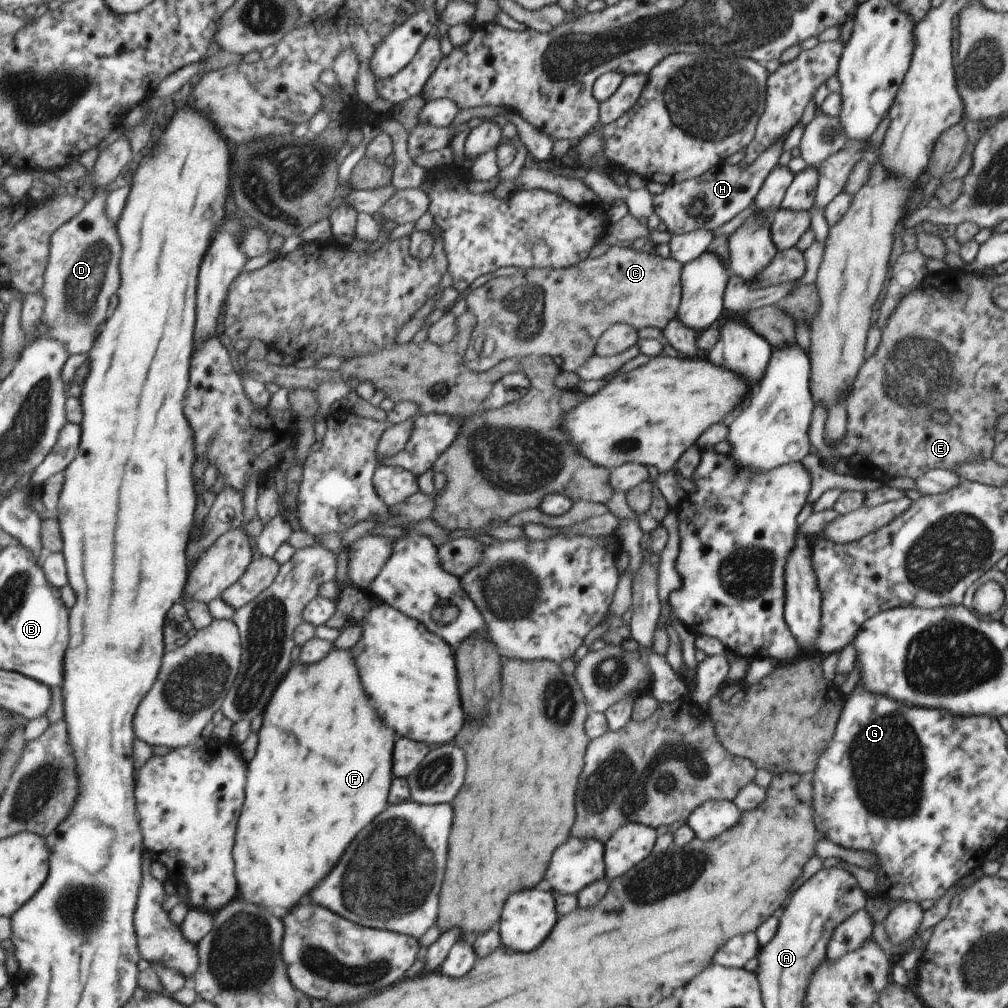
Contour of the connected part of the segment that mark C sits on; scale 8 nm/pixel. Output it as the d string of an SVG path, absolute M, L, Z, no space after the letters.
M611 243L604 255L583 260L568 269L526 269L515 275L494 277L480 288L463 295L469 311L477 319L474 352L478 352L482 360L486 360L482 368L494 368L502 360L514 357L526 360L530 356L560 356L563 360L561 370L576 372L592 356L598 356L598 340L614 324L629 324L637 331L648 326L664 329L675 318L676 311L681 306L683 270L684 265L681 262L662 258L658 254L648 254L648 248L636 251L630 245Z

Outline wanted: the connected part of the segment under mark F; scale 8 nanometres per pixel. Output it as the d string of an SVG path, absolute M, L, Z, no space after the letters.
M334 648L314 666L296 661L268 708L258 756L248 764L250 800L237 834L238 882L246 902L266 908L296 908L332 874L358 832L388 804L394 732L374 714L350 650Z

